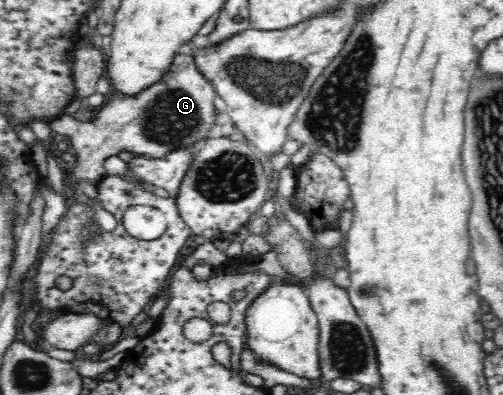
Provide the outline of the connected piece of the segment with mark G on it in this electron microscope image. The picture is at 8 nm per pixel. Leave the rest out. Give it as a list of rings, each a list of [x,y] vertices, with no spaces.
[[[194,52],[178,54],[164,78],[142,92],[137,99],[114,96],[114,100],[108,99],[90,121],[76,120],[74,116],[65,113],[50,121],[53,137],[68,136],[76,152],[76,162],[68,168],[68,186],[64,190],[68,207],[83,204],[76,200],[78,196],[82,196],[80,182],[88,182],[92,186],[93,181],[94,188],[98,188],[98,183],[106,175],[103,167],[106,157],[129,152],[143,157],[160,158],[170,150],[206,140],[210,130],[216,125],[216,96],[218,94],[214,86],[198,68]]]

